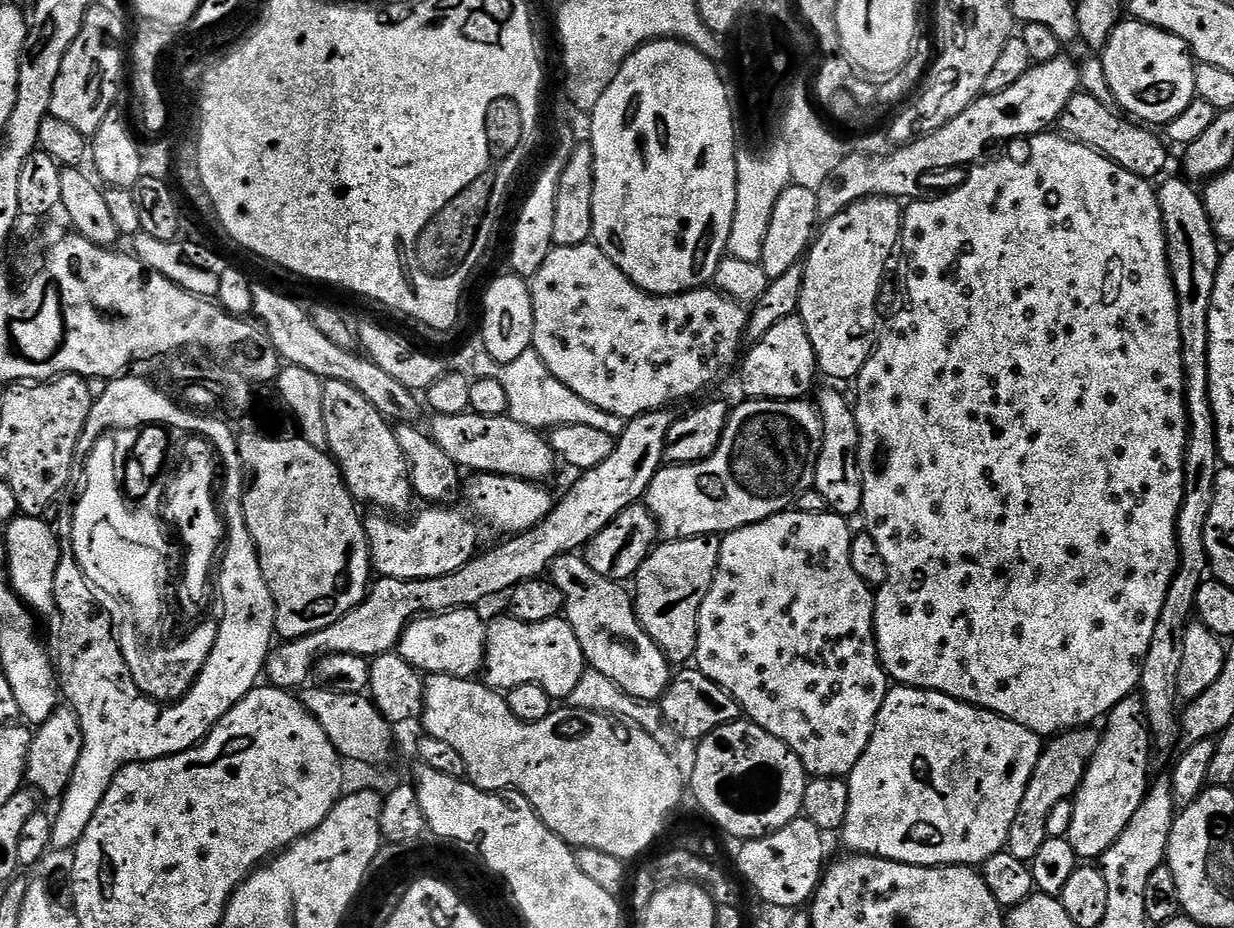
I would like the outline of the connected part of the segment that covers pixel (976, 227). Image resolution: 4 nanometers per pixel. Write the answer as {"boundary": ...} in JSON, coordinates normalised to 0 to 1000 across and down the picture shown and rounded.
{"boundary":[[[847,140],[847,141],[845,141],[845,142],[844,142],[844,143],[843,143],[843,145],[841,145],[841,147],[837,147],[837,148],[835,148],[835,150],[834,150],[834,151],[833,151],[833,152],[832,152],[832,155],[833,155],[833,173],[831,173],[831,175],[831,175],[831,177],[826,177],[826,175],[825,175],[825,173],[823,173],[823,172],[804,172],[804,171],[801,171],[801,172],[801,172],[801,173],[800,173],[800,175],[794,175],[794,176],[792,176],[792,177],[791,177],[791,178],[790,178],[790,180],[788,180],[788,181],[788,181],[788,182],[787,182],[787,184],[785,184],[785,185],[788,185],[788,184],[788,184],[788,185],[788,185],[788,186],[786,186],[786,188],[785,188],[785,190],[784,190],[784,191],[783,191],[783,192],[782,192],[782,194],[781,194],[781,198],[778,198],[778,199],[776,199],[776,200],[776,200],[776,203],[775,203],[775,204],[773,204],[773,205],[772,205],[772,207],[768,207],[768,208],[767,208],[767,209],[766,209],[766,211],[762,211],[762,212],[760,212],[760,213],[759,213],[759,216],[755,216],[755,217],[752,217],[752,216],[746,216],[746,214],[746,214],[746,213],[742,213],[742,214],[740,214],[740,216],[739,216],[739,217],[738,217],[738,219],[737,219],[737,220],[739,220],[739,219],[740,219],[740,220],[739,220],[739,221],[737,221],[737,222],[737,222],[737,224],[736,224],[736,221],[735,221],[735,223],[733,223],[733,224],[733,224],[733,225],[732,225],[732,228],[731,228],[731,236],[730,236],[730,239],[729,239],[729,262],[729,262],[729,266],[729,266],[729,267],[730,267],[730,268],[731,268],[731,272],[732,272],[732,267],[733,267],[733,272],[733,272],[733,274],[734,274],[734,275],[736,275],[736,289],[737,289],[737,291],[737,291],[737,292],[739,292],[739,294],[737,294],[737,295],[737,295],[737,297],[736,297],[736,332],[733,332],[733,333],[731,333],[731,334],[730,334],[730,336],[729,336],[729,337],[728,337],[728,338],[727,338],[727,341],[726,341],[726,342],[724,342],[724,343],[724,343],[724,345],[723,345],[723,346],[721,346],[721,347],[720,347],[720,349],[720,349],[720,355],[718,355],[718,356],[717,356],[717,358],[716,358],[716,363],[715,363],[715,362],[716,362],[716,358],[715,358],[715,361],[714,361],[714,362],[713,362],[713,363],[712,363],[712,365],[711,365],[711,366],[710,366],[710,367],[709,367],[709,371],[708,371],[708,374],[707,374],[707,376],[707,376],[707,381],[706,381],[706,384],[704,384],[704,386],[703,386],[703,389],[703,389],[703,390],[702,390],[702,394],[699,394],[699,399],[698,399],[698,400],[697,400],[697,404],[696,404],[696,405],[694,405],[694,406],[694,406],[694,408],[693,408],[693,411],[692,411],[692,417],[694,417],[694,431],[693,431],[693,427],[692,427],[692,443],[693,443],[693,445],[694,445],[694,458],[694,458],[694,459],[695,459],[695,463],[696,463],[696,464],[697,464],[697,490],[696,490],[696,492],[695,492],[695,495],[696,495],[696,497],[697,497],[697,499],[698,499],[698,501],[700,501],[700,502],[703,502],[703,500],[707,500],[707,499],[708,499],[708,498],[709,498],[709,496],[710,496],[710,495],[712,495],[712,494],[712,494],[712,491],[713,491],[713,490],[715,490],[715,489],[716,489],[716,487],[716,487],[716,501],[715,501],[715,502],[714,502],[714,504],[713,504],[713,505],[710,505],[710,504],[707,504],[707,505],[705,505],[705,506],[704,506],[704,509],[703,509],[703,505],[703,505],[703,508],[701,508],[701,509],[700,509],[700,510],[699,510],[699,514],[700,514],[700,545],[699,545],[699,548],[699,548],[699,557],[699,557],[699,556],[700,556],[700,560],[701,560],[701,563],[702,563],[702,564],[703,564],[703,565],[701,565],[701,566],[702,566],[702,571],[703,571],[703,573],[704,573],[704,575],[705,575],[705,577],[707,577],[707,579],[707,579],[707,580],[708,580],[708,584],[712,584],[712,594],[712,594],[712,595],[714,595],[714,596],[715,596],[715,606],[718,606],[718,627],[717,627],[717,628],[716,628],[716,629],[716,629],[716,631],[714,631],[714,633],[713,633],[713,634],[712,634],[712,635],[712,635],[712,637],[711,637],[711,638],[710,638],[710,639],[709,639],[709,642],[708,642],[708,645],[709,645],[709,649],[710,649],[710,662],[709,662],[709,665],[708,665],[708,680],[709,680],[709,683],[710,683],[710,699],[711,699],[711,700],[712,700],[712,705],[712,705],[712,706],[713,706],[713,717],[714,717],[714,718],[716,718],[716,720],[716,720],[716,722],[717,722],[717,724],[719,724],[719,725],[720,725],[720,727],[720,727],[720,730],[722,730],[722,732],[723,732],[723,733],[724,733],[724,734],[725,734],[725,736],[726,736],[726,737],[727,737],[727,738],[729,738],[729,739],[735,739],[735,740],[737,740],[737,741],[750,741],[750,742],[750,742],[750,744],[754,744],[754,745],[754,745],[754,746],[763,746],[763,747],[763,747],[763,748],[767,748],[767,749],[767,749],[767,750],[769,750],[769,751],[770,751],[770,752],[773,752],[773,753],[774,753],[774,754],[779,754],[779,756],[780,756],[780,758],[781,758],[781,759],[790,759],[790,760],[791,760],[791,762],[792,762],[792,763],[797,763],[797,764],[799,764],[799,766],[800,766],[800,767],[805,767],[805,768],[806,768],[806,769],[809,769],[809,770],[810,770],[810,772],[814,772],[814,774],[816,774],[816,775],[817,775],[817,776],[821,776],[821,777],[822,777],[822,778],[825,778],[825,782],[831,782],[831,783],[832,783],[832,784],[833,784],[833,786],[834,786],[834,787],[835,787],[835,788],[835,788],[835,789],[839,789],[839,790],[840,790],[840,792],[840,792],[840,793],[842,793],[842,794],[844,794],[844,795],[852,795],[852,794],[853,794],[853,793],[855,793],[855,792],[857,792],[857,791],[858,791],[858,790],[861,790],[861,789],[865,789],[865,788],[866,788],[866,787],[868,787],[868,786],[870,786],[870,784],[877,784],[877,783],[879,783],[879,782],[885,782],[885,781],[887,781],[887,779],[887,779],[887,778],[887,778],[887,776],[888,776],[888,775],[890,775],[890,776],[889,776],[889,777],[891,777],[891,776],[891,776],[891,775],[892,775],[892,774],[895,774],[895,773],[897,773],[897,770],[898,770],[898,768],[899,768],[899,767],[900,767],[900,765],[901,765],[901,762],[903,762],[903,761],[904,761],[904,760],[904,760],[904,759],[905,759],[905,758],[906,758],[906,756],[909,756],[909,755],[910,755],[910,754],[912,754],[912,753],[912,753],[912,751],[914,751],[914,750],[917,750],[917,749],[918,749],[918,747],[920,747],[920,746],[921,746],[921,745],[921,745],[921,742],[923,742],[923,740],[924,740],[924,727],[925,727],[925,726],[925,726],[925,713],[926,713],[926,712],[927,712],[927,710],[928,710],[928,709],[929,709],[929,700],[932,700],[932,688],[935,688],[935,670],[938,670],[938,662],[940,662],[940,661],[941,661],[941,659],[942,659],[942,649],[943,649],[943,648],[944,648],[944,647],[945,647],[945,636],[946,636],[946,635],[947,635],[947,633],[947,633],[947,631],[948,631],[948,627],[949,627],[949,626],[950,626],[950,624],[951,624],[951,623],[951,623],[951,619],[952,619],[952,617],[953,617],[953,607],[954,607],[954,605],[955,605],[955,603],[955,603],[955,599],[955,599],[955,598],[954,598],[954,596],[953,596],[953,559],[954,559],[954,558],[955,558],[955,550],[955,550],[955,548],[956,548],[956,546],[957,546],[957,545],[958,545],[958,528],[959,528],[959,527],[959,527],[959,485],[960,485],[960,483],[961,483],[961,476],[962,476],[962,475],[963,475],[963,446],[962,446],[962,440],[961,440],[961,436],[960,436],[960,435],[959,435],[959,418],[959,418],[959,397],[958,397],[958,366],[957,366],[957,364],[956,364],[956,363],[955,363],[955,356],[955,356],[955,334],[954,334],[954,333],[953,333],[953,323],[952,323],[952,313],[951,313],[951,310],[951,310],[951,308],[950,308],[950,300],[949,300],[949,295],[948,295],[948,293],[947,293],[947,291],[947,291],[947,282],[946,282],[946,263],[945,263],[945,261],[944,261],[944,260],[943,260],[943,248],[942,248],[942,237],[942,237],[942,231],[941,231],[941,230],[940,230],[940,228],[939,228],[939,218],[938,218],[938,213],[938,213],[938,212],[937,212],[937,209],[938,209],[938,204],[937,204],[937,203],[936,203],[936,202],[934,202],[934,199],[934,199],[934,198],[933,198],[933,197],[931,197],[931,195],[929,195],[929,194],[926,194],[926,193],[925,193],[925,192],[925,192],[925,190],[923,190],[923,189],[922,189],[922,188],[916,188],[916,183],[909,183],[909,179],[906,179],[906,178],[905,178],[905,177],[904,177],[904,176],[903,176],[903,175],[900,175],[900,170],[896,170],[896,169],[895,169],[895,168],[894,168],[894,167],[893,167],[893,166],[890,166],[890,165],[889,165],[889,164],[888,164],[888,163],[887,163],[887,162],[887,162],[887,161],[885,161],[885,159],[882,159],[882,158],[880,158],[880,157],[879,157],[879,155],[874,155],[874,154],[874,154],[874,153],[870,153],[870,152],[870,152],[870,151],[867,151],[867,150],[865,150],[865,148],[865,148],[865,147],[863,147],[863,145],[861,145],[861,144],[857,144],[857,143],[856,143],[856,142],[855,142],[855,141],[853,141],[853,140]]]}

